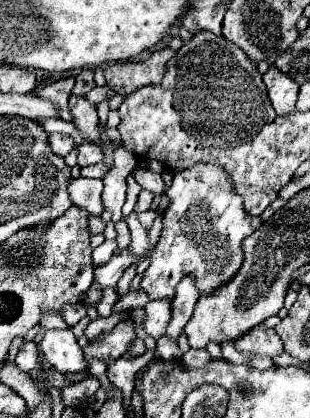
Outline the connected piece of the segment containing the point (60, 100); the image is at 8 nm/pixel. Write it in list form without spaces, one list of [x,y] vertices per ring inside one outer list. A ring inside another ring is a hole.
[[[69,77],[69,79],[65,79],[65,81],[57,81],[57,83],[53,83],[53,85],[45,85],[45,87],[39,91],[41,99],[47,99],[47,101],[51,101],[51,103],[57,107],[57,115],[59,115],[63,121],[71,121],[71,119],[73,119],[73,115],[71,115],[71,111],[69,111],[69,105],[67,105],[73,85],[75,85],[75,79]]]

